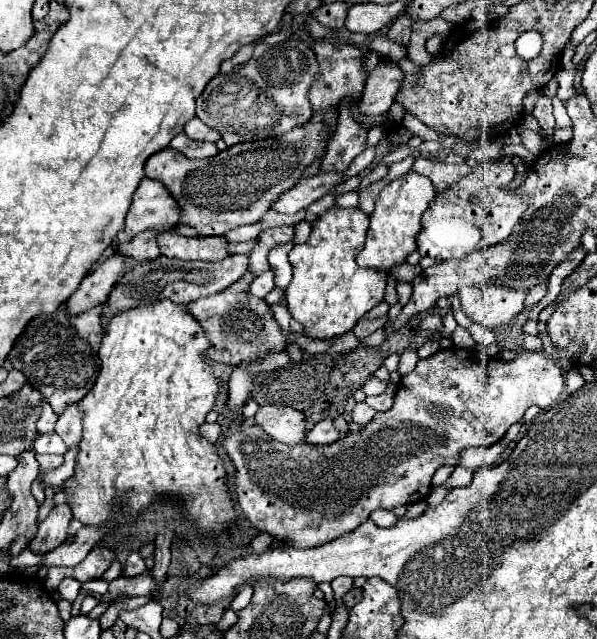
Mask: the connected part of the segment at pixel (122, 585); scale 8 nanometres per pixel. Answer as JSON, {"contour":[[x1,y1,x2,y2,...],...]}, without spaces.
{"contour":[[147,569,145,573,137,575,137,577,119,577,115,581,109,583,109,591,107,595,101,597,101,601,111,601,117,595,125,593,125,595,151,595,155,591,157,583,153,579,151,569]]}

